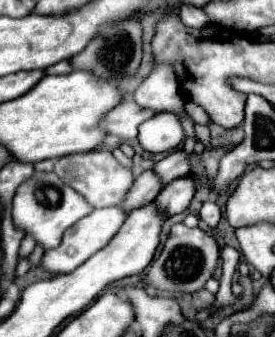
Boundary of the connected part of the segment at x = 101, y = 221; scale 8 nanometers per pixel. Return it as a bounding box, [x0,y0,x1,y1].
[42,208,126,274]

